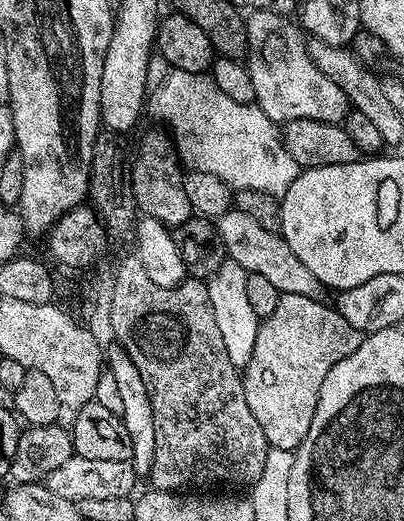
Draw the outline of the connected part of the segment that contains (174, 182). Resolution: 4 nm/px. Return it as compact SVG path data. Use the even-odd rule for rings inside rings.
M158 131L146 136L140 143L140 156L136 164L131 164L130 178L136 206L141 216L149 215L170 229L181 227L184 222L193 218L194 212L186 197L183 181L186 171L182 166L175 146L167 134Z

